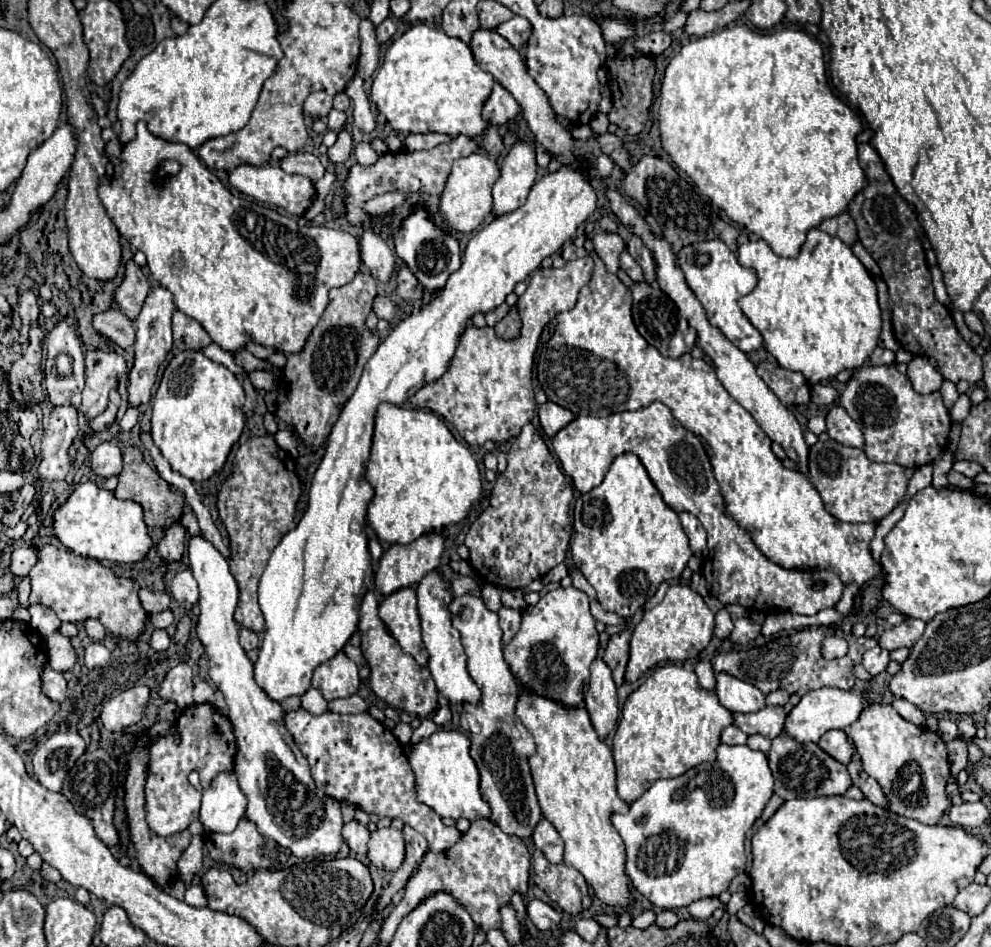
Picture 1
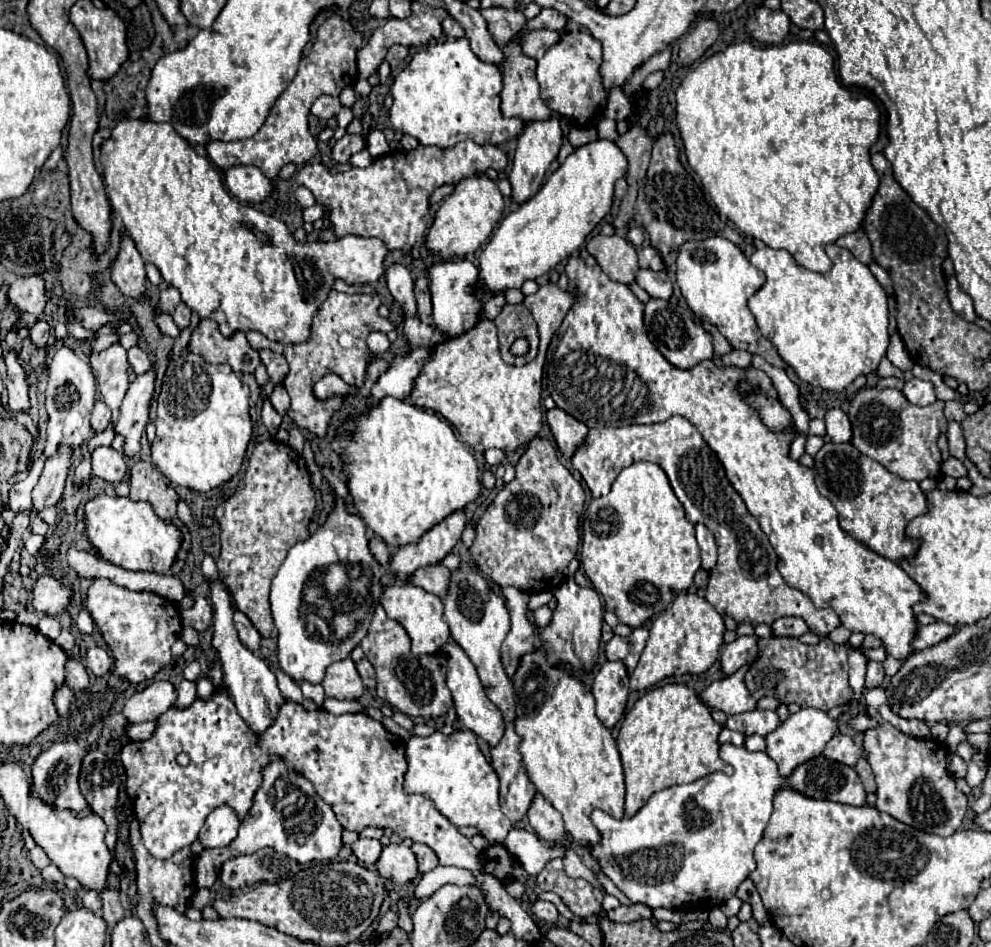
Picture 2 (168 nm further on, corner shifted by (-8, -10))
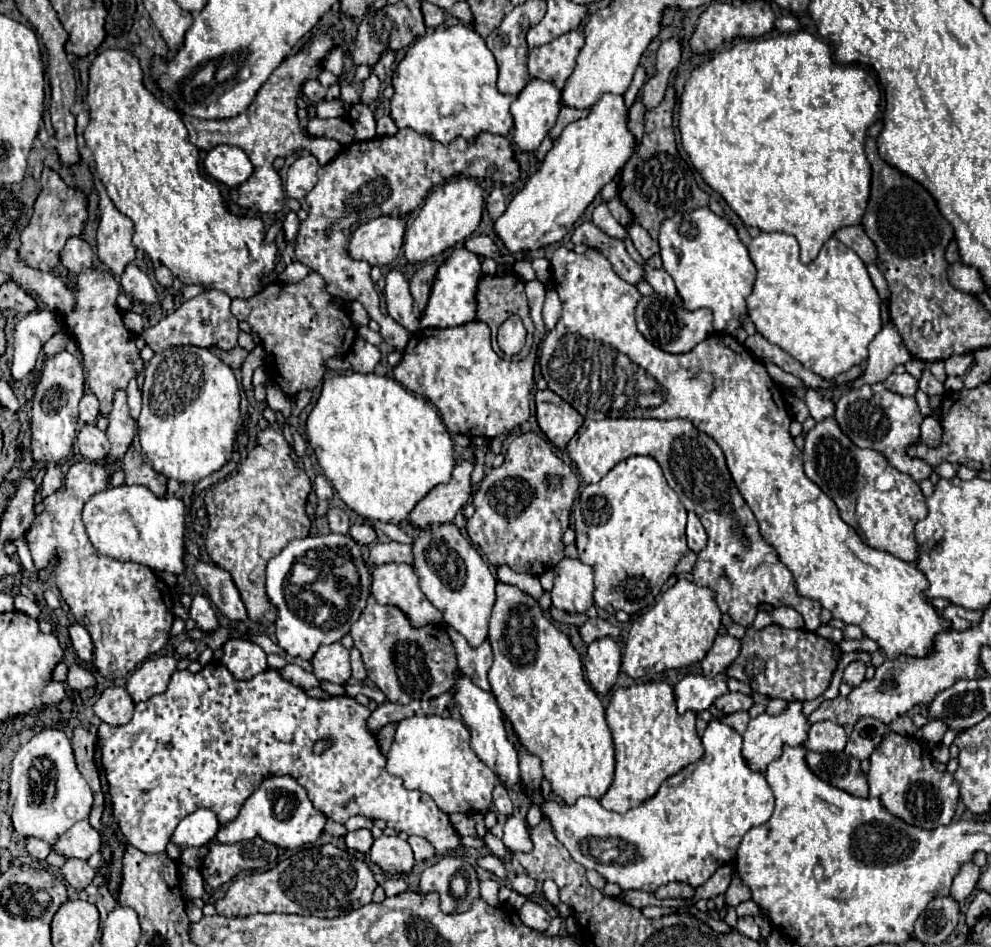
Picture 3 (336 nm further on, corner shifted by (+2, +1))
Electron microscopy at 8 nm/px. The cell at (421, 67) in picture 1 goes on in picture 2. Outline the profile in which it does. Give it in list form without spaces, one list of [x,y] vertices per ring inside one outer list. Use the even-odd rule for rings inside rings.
[[[466,37],[446,39],[444,43],[434,43],[418,51],[408,67],[396,75],[390,121],[394,129],[412,135],[422,145],[436,145],[440,149],[454,147],[464,139],[472,139],[478,145],[500,145],[516,139],[524,127],[522,119],[506,119],[502,115],[500,91],[502,71],[498,65],[480,61],[472,53]]]

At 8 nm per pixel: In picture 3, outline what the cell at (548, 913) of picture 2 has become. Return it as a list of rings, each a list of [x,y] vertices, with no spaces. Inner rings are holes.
[[[518,874],[518,876],[512,880],[512,888],[514,888],[518,894],[522,894],[522,896],[532,896],[532,894],[536,894],[538,884],[536,884],[536,880],[532,880],[528,874]]]

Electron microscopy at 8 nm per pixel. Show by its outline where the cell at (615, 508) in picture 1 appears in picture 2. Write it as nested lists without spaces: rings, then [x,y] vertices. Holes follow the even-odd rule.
[[[632,463],[622,469],[606,497],[592,499],[586,515],[590,517],[590,531],[582,537],[580,563],[594,589],[604,597],[606,609],[622,623],[642,627],[646,621],[662,613],[680,591],[692,585],[694,573],[700,569],[700,549],[694,537],[694,525],[686,519],[682,503],[676,499],[666,473],[656,463]]]

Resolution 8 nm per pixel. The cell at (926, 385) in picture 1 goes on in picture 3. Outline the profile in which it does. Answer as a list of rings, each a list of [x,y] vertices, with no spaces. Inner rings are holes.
[[[908,372],[904,374],[890,374],[884,380],[884,386],[900,396],[914,396],[918,390],[918,380],[914,376],[910,376]]]

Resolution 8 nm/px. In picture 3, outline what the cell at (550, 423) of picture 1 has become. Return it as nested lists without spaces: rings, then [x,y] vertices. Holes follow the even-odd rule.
[[[552,390],[536,392],[536,418],[542,432],[560,450],[566,448],[568,440],[584,422],[584,418],[576,410],[572,410],[568,402],[552,394]]]

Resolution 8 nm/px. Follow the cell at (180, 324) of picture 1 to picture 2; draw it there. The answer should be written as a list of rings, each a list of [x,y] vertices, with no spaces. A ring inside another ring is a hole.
[[[181,302],[172,317],[179,330],[182,331],[190,325],[191,310]]]

